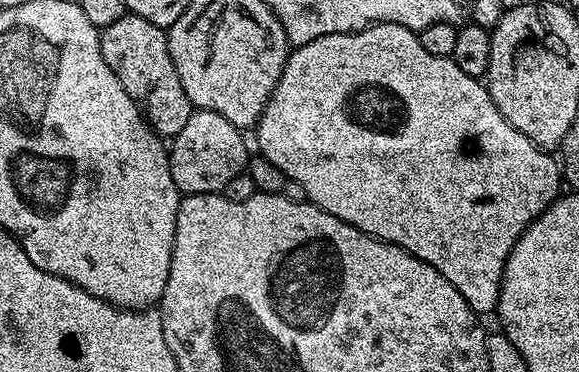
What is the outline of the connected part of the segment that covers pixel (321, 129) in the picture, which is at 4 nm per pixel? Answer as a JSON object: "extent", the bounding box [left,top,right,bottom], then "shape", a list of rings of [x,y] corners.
{"extent":[254,24,562,314],"shape":[[[371,24],[369,28],[363,28],[357,32],[343,32],[342,34],[326,34],[322,38],[314,38],[314,42],[306,42],[299,45],[295,50],[288,53],[288,65],[282,70],[282,74],[278,78],[278,82],[274,86],[274,90],[270,94],[270,98],[266,102],[266,106],[260,115],[260,121],[256,123],[254,129],[256,135],[256,144],[259,155],[266,157],[270,162],[274,162],[274,166],[278,166],[278,170],[282,170],[282,174],[289,180],[294,182],[302,182],[302,186],[306,186],[306,194],[308,200],[321,208],[323,212],[334,214],[334,218],[342,218],[342,222],[352,224],[358,230],[362,230],[366,234],[370,234],[374,238],[384,240],[387,244],[399,244],[401,248],[407,250],[412,256],[417,256],[420,260],[426,261],[430,266],[434,266],[434,270],[438,270],[438,274],[442,274],[442,278],[446,278],[446,282],[450,282],[457,290],[458,294],[462,294],[462,298],[466,298],[468,305],[478,314],[495,313],[496,304],[500,301],[500,280],[504,277],[504,267],[508,261],[510,250],[518,242],[518,238],[530,224],[533,224],[543,212],[552,205],[561,195],[562,189],[562,168],[551,151],[545,150],[537,146],[534,142],[530,142],[530,138],[526,138],[526,134],[522,134],[518,130],[514,130],[514,126],[510,126],[510,122],[506,122],[506,118],[502,118],[502,114],[498,110],[498,106],[494,106],[494,102],[490,98],[487,87],[477,77],[465,74],[463,70],[458,70],[458,66],[450,56],[435,56],[426,51],[426,46],[422,46],[419,35],[406,26],[398,26],[397,24]]]}

